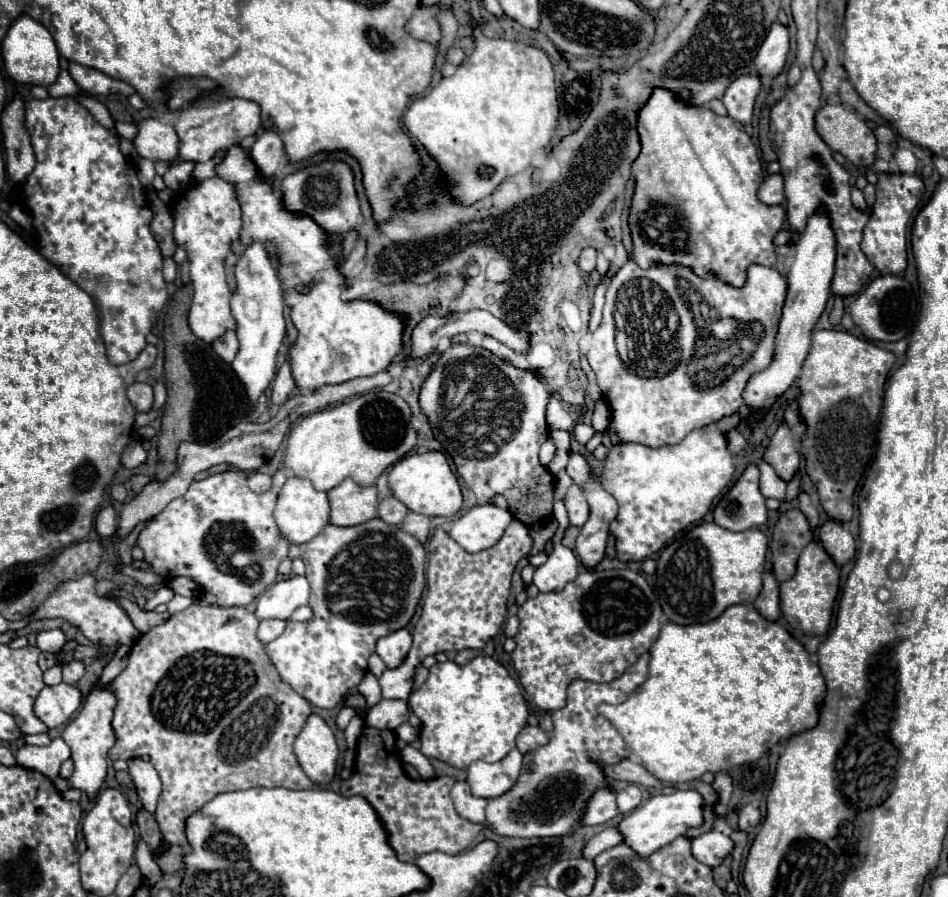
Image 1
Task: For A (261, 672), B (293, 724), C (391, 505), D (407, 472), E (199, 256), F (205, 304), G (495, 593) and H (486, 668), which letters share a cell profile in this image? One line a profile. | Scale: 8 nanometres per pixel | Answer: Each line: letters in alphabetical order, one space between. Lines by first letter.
A B
C
D
E F
G
H

